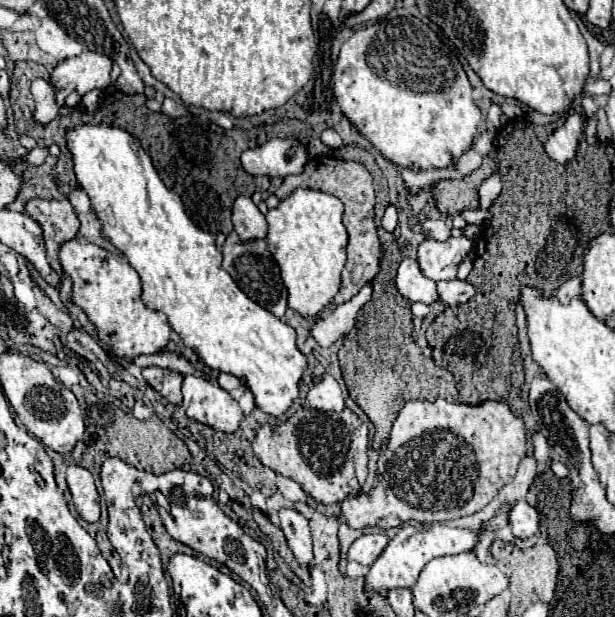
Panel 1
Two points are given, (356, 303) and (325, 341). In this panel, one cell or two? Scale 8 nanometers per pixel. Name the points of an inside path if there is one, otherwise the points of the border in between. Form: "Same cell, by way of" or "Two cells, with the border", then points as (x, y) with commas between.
Same cell, by way of (342, 322)

